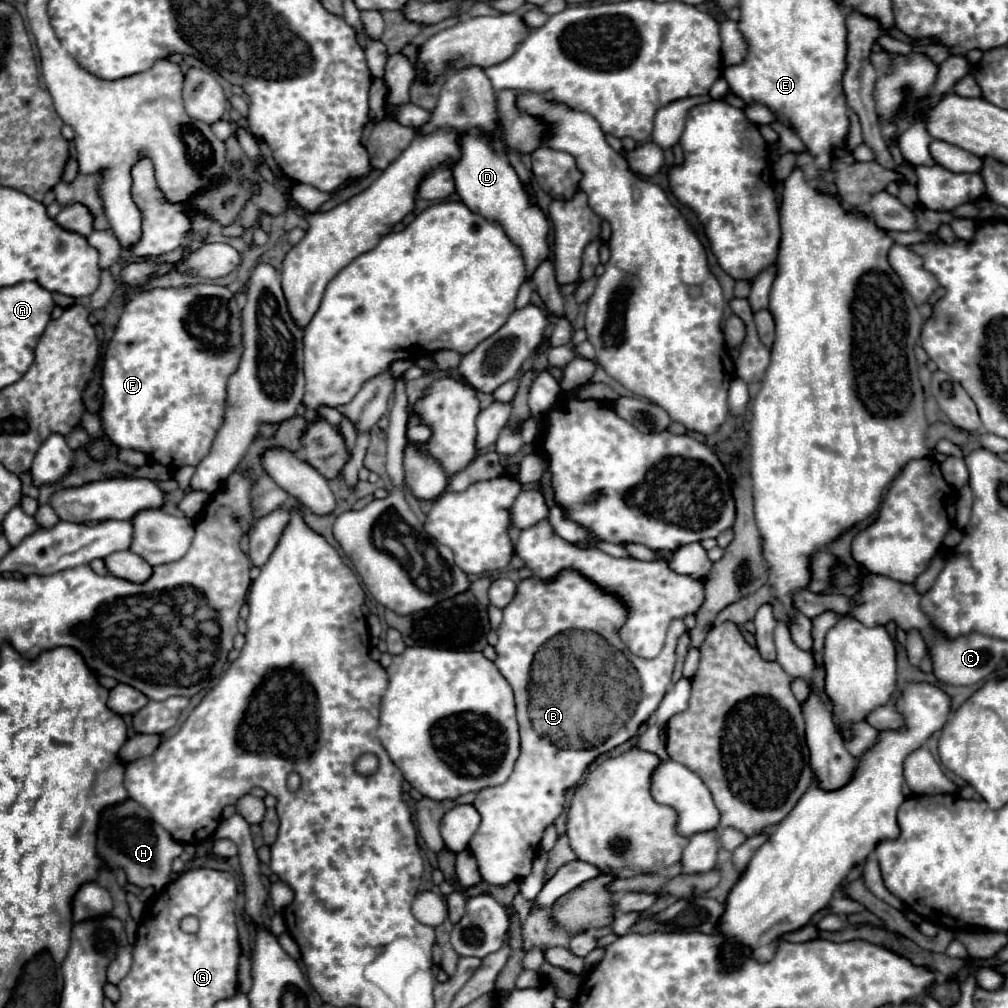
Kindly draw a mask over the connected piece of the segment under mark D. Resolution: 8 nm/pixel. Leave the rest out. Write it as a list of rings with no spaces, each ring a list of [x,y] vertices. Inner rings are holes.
[[[472,133],[460,139],[460,147],[462,147],[462,157],[452,167],[452,173],[456,177],[456,193],[468,205],[468,209],[472,209],[474,213],[486,217],[488,221],[504,229],[510,241],[524,255],[526,281],[530,281],[538,265],[550,257],[550,243],[548,243],[550,225],[546,215],[538,205],[532,203],[530,195],[526,193],[526,185],[520,181],[520,177],[516,175],[514,167],[506,157],[496,157],[496,153],[492,153],[492,149],[488,149],[488,145],[480,141],[480,137],[472,137]]]

